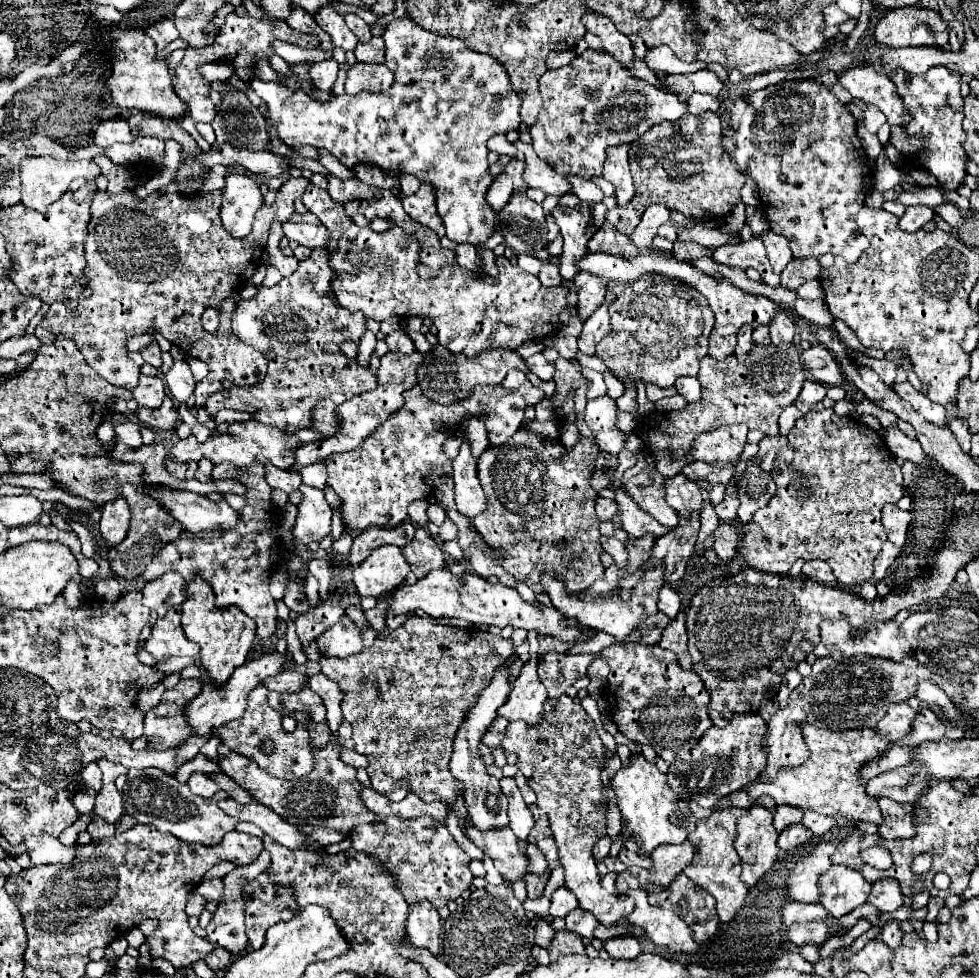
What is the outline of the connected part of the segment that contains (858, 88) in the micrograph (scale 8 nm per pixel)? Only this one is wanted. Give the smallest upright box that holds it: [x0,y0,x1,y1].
[839,67,911,125]

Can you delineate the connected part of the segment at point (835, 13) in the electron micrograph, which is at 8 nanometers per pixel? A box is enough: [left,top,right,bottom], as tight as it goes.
[823,3,849,39]

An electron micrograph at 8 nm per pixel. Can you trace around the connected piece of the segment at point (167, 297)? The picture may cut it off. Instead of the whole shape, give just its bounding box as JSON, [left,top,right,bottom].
[35,177,309,409]

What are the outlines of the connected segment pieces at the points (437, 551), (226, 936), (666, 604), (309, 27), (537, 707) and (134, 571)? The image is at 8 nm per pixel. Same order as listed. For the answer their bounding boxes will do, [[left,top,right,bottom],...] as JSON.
[[403,527,445,577],[207,849,271,953],[657,585,681,619],[287,7,335,51],[501,630,547,725],[107,485,183,579]]

